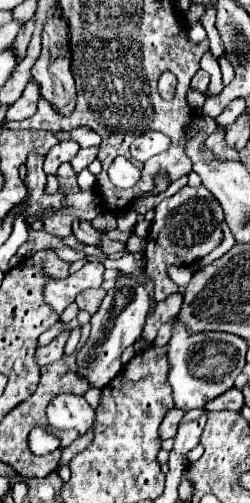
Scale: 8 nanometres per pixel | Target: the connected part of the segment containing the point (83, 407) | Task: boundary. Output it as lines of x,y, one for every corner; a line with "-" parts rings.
61,394
46,409
48,425
54,429
76,429
80,435
88,433
94,425
94,409
84,396

